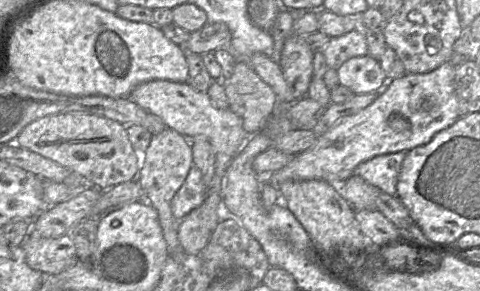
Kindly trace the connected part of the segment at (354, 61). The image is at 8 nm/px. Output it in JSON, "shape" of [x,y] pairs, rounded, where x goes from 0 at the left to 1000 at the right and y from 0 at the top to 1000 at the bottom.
{"shape":[[[769,192],[735,196],[702,241],[706,289],[740,323],[790,320],[804,292],[792,213]]]}

